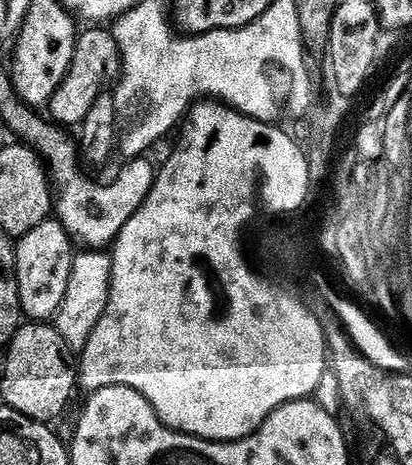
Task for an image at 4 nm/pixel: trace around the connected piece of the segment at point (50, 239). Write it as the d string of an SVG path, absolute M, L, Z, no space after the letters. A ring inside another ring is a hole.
M57 219L34 227L17 242L16 277L19 283L23 314L33 322L44 323L60 312L69 291L76 256L75 240L67 227Z

